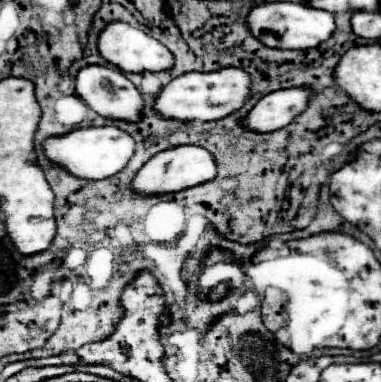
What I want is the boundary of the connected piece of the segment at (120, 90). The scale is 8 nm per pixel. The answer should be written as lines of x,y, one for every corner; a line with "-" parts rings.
86,65
76,75
76,95
86,101
90,109
94,109
102,117
116,117
124,121
138,121
142,109
142,95
136,91
134,83
116,69
102,65

